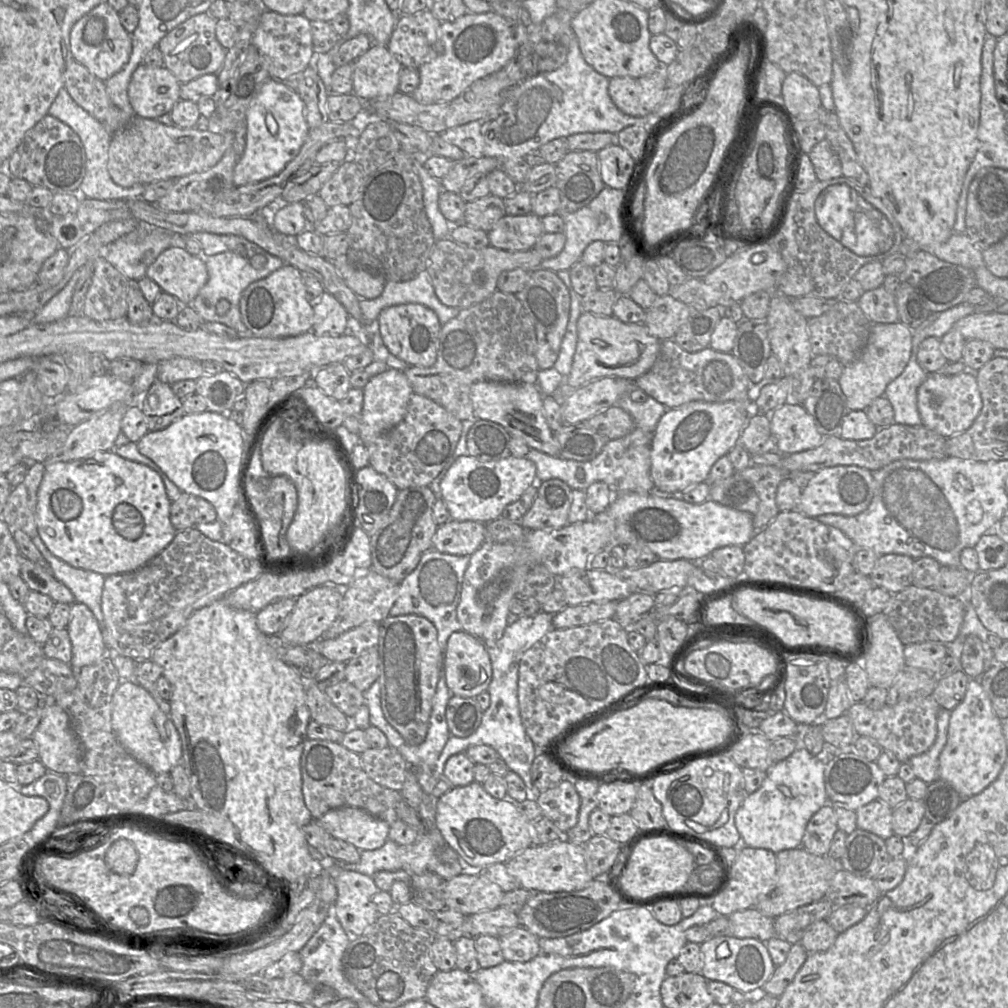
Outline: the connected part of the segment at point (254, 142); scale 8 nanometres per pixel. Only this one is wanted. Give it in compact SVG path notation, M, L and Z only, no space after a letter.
M273 78L266 80L246 112L246 143L233 172L235 187L258 183L279 174L299 153L310 130L299 94Z

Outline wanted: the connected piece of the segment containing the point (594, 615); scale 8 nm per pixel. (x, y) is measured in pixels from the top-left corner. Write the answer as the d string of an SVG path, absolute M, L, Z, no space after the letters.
M619 601L592 602L577 606L568 605L553 616L555 629L587 625L614 617Z

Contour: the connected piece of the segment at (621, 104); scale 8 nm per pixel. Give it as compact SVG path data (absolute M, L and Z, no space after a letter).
M664 67L661 71L643 77L615 77L609 80L609 95L614 104L623 113L633 117L643 117L651 114L660 104L668 87L664 75Z

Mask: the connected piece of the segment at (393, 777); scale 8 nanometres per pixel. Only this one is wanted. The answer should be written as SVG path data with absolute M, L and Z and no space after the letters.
M368 748L360 754L362 766L367 775L377 784L400 791L407 776L408 763L397 749Z

